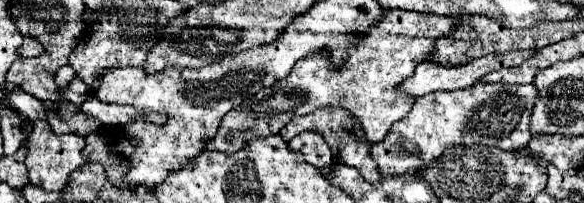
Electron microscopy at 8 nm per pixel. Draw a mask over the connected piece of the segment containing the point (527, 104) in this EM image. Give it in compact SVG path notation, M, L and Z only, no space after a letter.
M477 83L477 85L473 85L469 89L461 89L461 91L435 91L429 95L417 97L409 115L397 123L393 123L383 141L373 143L371 157L381 167L381 175L407 175L407 173L413 175L413 171L417 171L417 167L423 167L425 163L433 163L449 145L481 143L481 145L491 145L491 147L501 147L501 149L525 147L525 143L529 143L529 139L531 139L529 119L531 119L533 107L535 107L537 93L539 91L533 85Z

